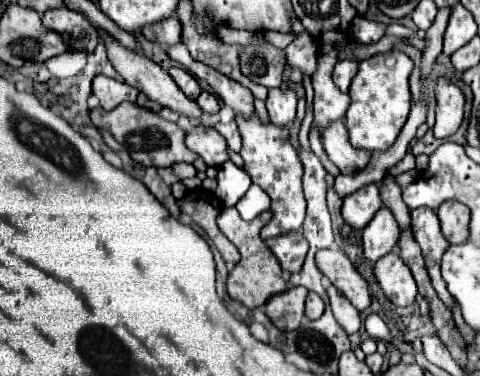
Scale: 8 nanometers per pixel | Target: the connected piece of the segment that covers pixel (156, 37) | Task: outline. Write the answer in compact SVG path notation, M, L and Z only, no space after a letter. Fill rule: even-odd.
M168 18L168 20L162 20L154 26L146 26L146 30L142 30L142 34L162 46L162 48L170 48L170 46L176 46L180 42L180 34L182 34L182 24L178 22L178 18Z

